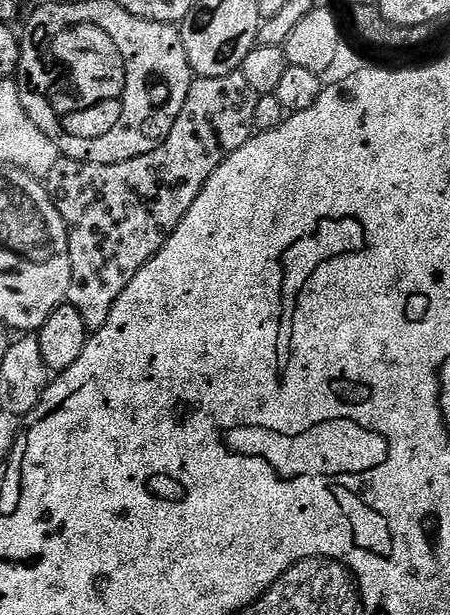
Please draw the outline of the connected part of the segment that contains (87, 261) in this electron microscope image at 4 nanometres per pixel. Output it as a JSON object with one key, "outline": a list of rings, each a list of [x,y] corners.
{"outline":[[[241,72],[212,78],[196,77],[169,136],[157,148],[153,148],[153,152],[117,164],[79,162],[76,158],[62,156],[57,164],[53,164],[53,169],[47,173],[45,185],[48,196],[67,225],[71,283],[66,301],[77,308],[77,312],[81,312],[81,320],[85,320],[87,331],[97,331],[105,320],[109,320],[109,312],[121,292],[125,292],[129,280],[137,276],[140,268],[162,248],[177,224],[181,224],[209,176],[213,176],[215,169],[256,133],[253,124],[256,97],[255,90],[249,88],[249,80],[245,80]]]}

